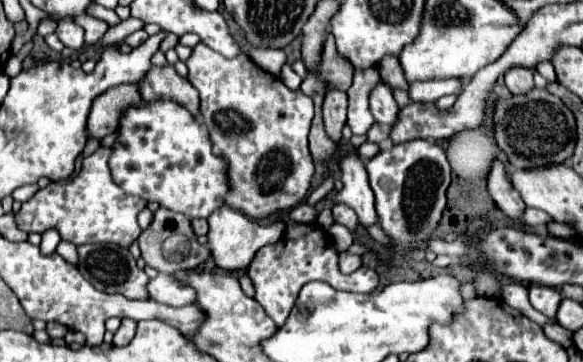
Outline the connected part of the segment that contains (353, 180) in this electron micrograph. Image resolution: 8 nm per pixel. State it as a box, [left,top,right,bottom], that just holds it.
[316,154,378,228]

